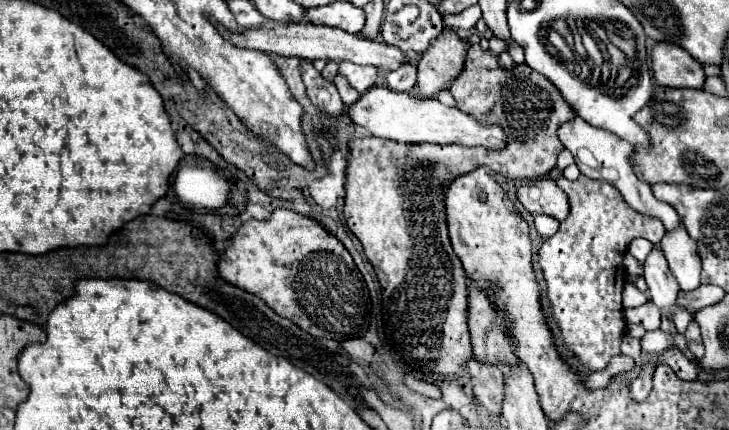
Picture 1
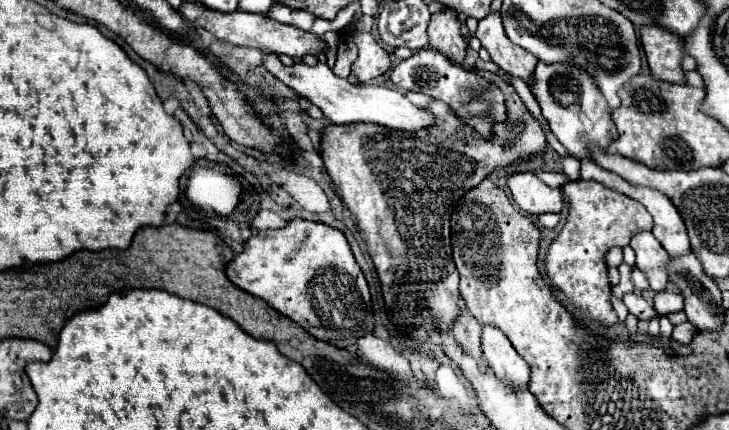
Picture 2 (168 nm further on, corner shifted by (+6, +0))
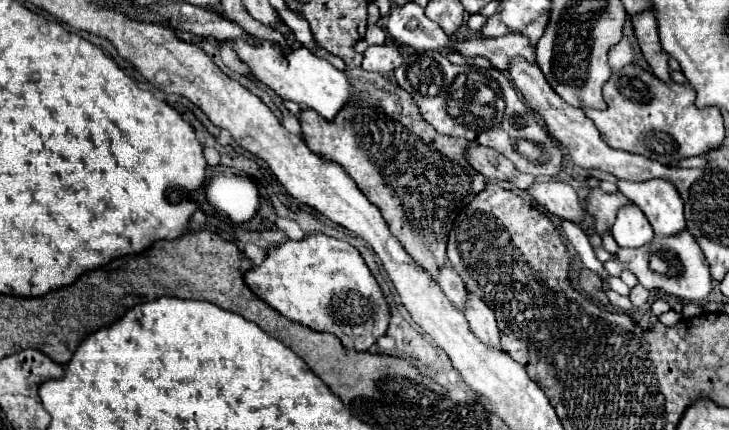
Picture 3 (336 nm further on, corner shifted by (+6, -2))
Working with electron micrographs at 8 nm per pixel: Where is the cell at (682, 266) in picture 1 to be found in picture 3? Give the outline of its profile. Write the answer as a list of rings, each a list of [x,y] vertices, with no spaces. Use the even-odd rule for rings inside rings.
[[[618,179],[616,185],[620,193],[642,209],[656,235],[672,237],[672,233],[682,233],[682,229],[686,229],[684,205],[670,181],[650,179],[638,183]]]

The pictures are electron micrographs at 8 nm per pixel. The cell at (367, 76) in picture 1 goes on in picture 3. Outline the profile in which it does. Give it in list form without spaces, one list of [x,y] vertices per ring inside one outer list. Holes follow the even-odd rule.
[[[392,43],[368,47],[362,57],[362,69],[376,71],[380,75],[392,73],[400,63],[402,63],[402,55],[400,55],[398,47]]]

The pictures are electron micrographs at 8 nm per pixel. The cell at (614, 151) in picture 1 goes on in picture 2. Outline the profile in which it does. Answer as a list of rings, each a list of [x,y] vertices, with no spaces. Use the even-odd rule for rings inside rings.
[[[538,63],[534,71],[532,93],[542,107],[542,115],[550,123],[552,133],[558,141],[576,157],[590,159],[588,145],[598,145],[606,149],[606,143],[618,137],[606,99],[600,93],[588,71],[578,69],[574,63]],[[566,89],[566,91],[564,91]]]

